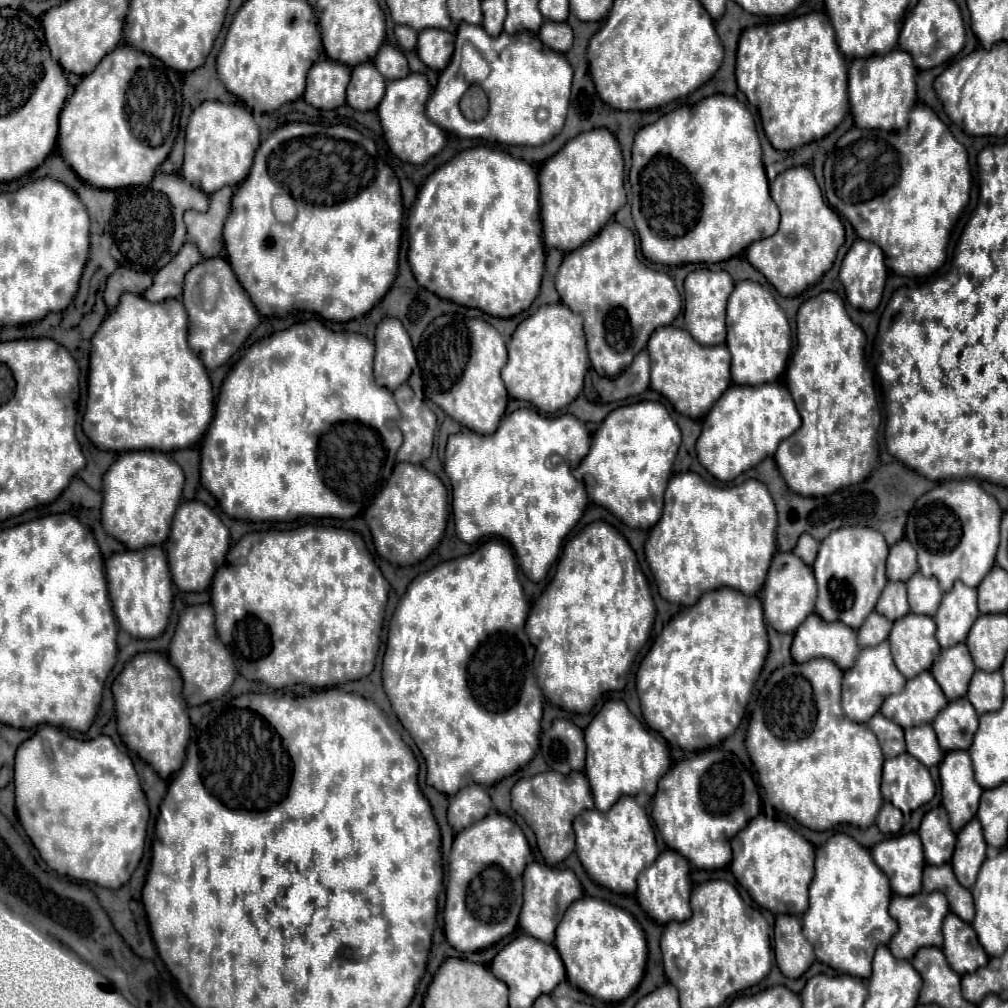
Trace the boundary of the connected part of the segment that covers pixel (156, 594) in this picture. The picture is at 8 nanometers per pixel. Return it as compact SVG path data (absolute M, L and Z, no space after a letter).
M147 547L139 551L115 553L105 563L109 599L119 621L119 627L137 639L155 639L159 637L171 615L173 591L171 591L171 573L167 569L167 557L161 547Z

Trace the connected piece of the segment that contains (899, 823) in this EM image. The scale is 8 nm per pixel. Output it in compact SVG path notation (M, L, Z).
M883 803L879 817L877 817L877 827L883 833L899 833L904 824L904 816L897 807L891 803Z

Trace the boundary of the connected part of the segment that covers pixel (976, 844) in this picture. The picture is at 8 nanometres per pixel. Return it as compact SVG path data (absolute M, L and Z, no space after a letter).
M969 821L957 835L957 847L951 859L955 877L963 887L969 889L975 885L979 867L985 861L985 851L987 843L983 839L983 829L979 821Z

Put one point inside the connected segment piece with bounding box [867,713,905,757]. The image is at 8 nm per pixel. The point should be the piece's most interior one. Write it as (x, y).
(890, 736)

